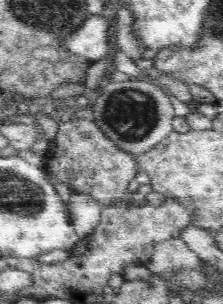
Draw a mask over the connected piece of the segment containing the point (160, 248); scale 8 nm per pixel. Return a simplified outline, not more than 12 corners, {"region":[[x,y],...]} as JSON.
{"region":[[179,237],[155,244],[145,266],[171,280],[199,268],[198,255]]}

